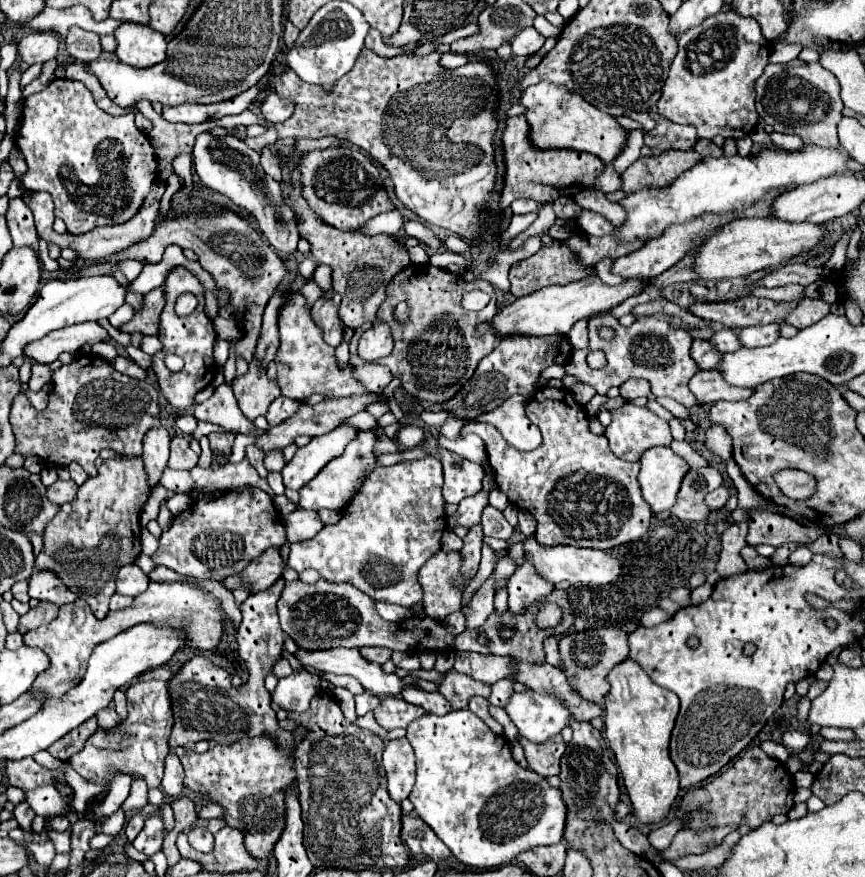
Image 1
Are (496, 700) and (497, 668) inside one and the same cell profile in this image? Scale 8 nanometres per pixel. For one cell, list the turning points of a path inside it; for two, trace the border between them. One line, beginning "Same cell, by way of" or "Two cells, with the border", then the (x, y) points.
Two cells, with the border (492, 685), (495, 684), (495, 682), (498, 682), (500, 679), (507, 678), (507, 676), (513, 676)

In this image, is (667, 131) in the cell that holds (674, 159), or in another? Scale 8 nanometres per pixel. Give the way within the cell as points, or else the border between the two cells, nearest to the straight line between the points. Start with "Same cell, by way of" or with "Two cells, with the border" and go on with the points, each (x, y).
Two cells, with the border (652, 155), (659, 155), (663, 152), (672, 149), (684, 151), (694, 149)

